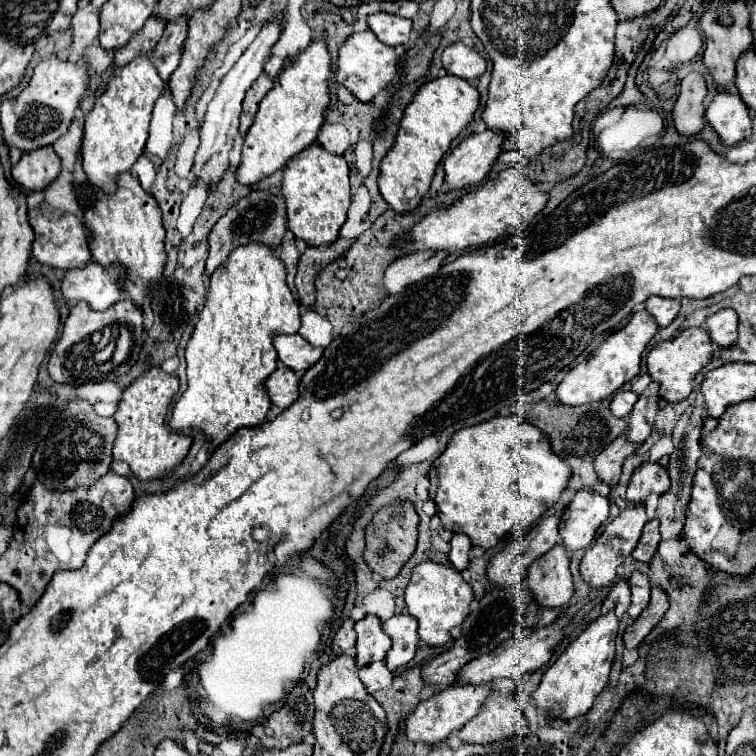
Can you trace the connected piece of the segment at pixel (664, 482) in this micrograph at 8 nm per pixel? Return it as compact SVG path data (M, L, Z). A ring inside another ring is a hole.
M645 462L633 472L627 488L627 500L631 504L643 504L649 494L665 494L669 490L669 474L663 466Z

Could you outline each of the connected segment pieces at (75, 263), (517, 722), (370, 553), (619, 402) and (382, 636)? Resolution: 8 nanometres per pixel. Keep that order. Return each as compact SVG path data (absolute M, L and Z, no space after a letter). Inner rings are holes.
M41 202L35 210L29 210L29 222L35 232L33 240L33 256L51 268L61 268L61 270L71 270L71 268L83 268L93 262L93 254L89 248L89 238L91 232L85 226L81 218L75 214L69 214L65 210L53 208L47 202Z
M493 690L487 696L479 714L459 730L461 740L477 744L483 742L489 744L505 740L509 736L527 736L527 734L529 734L529 724L519 704L515 702L515 694L503 696L497 690Z
M393 502L391 506L379 510L373 518L373 522L369 524L367 532L365 532L365 562L369 564L369 568L377 574L381 574L385 580L391 580L399 574L401 566L413 556L415 546L417 546L417 524L419 524L419 516L415 512L415 508L409 502Z
M627 390L627 392L617 392L613 402L611 402L611 414L615 414L617 418L627 418L627 414L631 414L633 406L637 402L637 394Z
M367 614L363 620L355 624L357 632L357 666L365 666L377 660L383 660L387 650L391 648L389 636L381 628L381 620L377 616Z

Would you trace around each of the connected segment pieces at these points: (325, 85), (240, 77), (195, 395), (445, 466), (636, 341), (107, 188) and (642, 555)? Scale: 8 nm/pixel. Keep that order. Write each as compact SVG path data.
M327 38L313 40L297 56L285 58L283 70L275 80L273 90L259 102L259 112L253 126L243 138L243 156L239 164L239 182L255 186L267 174L273 174L285 166L289 158L305 150L317 140L317 134L325 122L325 110L329 106L329 76L331 54Z
M281 18L263 24L259 34L255 36L255 40L247 46L247 50L235 62L235 66L221 78L221 84L219 84L213 100L209 102L207 112L205 112L205 120L201 124L201 146L195 154L195 164L193 164L193 174L197 180L207 180L209 186L213 186L215 182L221 180L223 172L227 170L227 166L229 166L227 154L233 146L233 138L237 136L237 128L239 128L241 102L243 102L249 86L263 74L263 66L269 60L271 48L279 40L279 34L281 34Z
M265 244L239 246L229 254L229 258L211 274L211 290L207 292L207 302L199 312L199 322L187 342L187 390L177 400L169 426L175 432L197 430L205 436L209 444L209 454L213 454L219 444L223 444L239 428L253 428L267 420L271 400L265 392L265 380L277 366L277 350L273 338L285 332L297 332L301 328L299 304L295 302L291 290L285 284L285 266Z
M509 415L507 418L497 416L481 424L457 430L451 436L445 452L433 462L433 470L429 476L431 482L429 498L437 506L437 516L443 520L443 526L447 530L455 532L449 542L451 552L447 554L455 570L461 572L467 568L469 564L467 554L471 550L471 542L475 546L489 550L505 534L527 530L533 522L537 522L543 516L543 512L559 500L559 494L567 486L569 476L571 476L571 468L551 450L547 436L537 426L523 422L518 415Z
M651 296L645 302L647 310L637 312L621 330L615 330L609 334L609 338L581 364L571 368L567 376L559 382L557 386L557 398L561 404L567 406L581 406L587 402L599 402L603 398L609 398L613 392L617 392L625 382L631 382L639 374L639 364L641 364L641 354L647 348L649 340L657 332L659 326L669 326L673 318L679 312L679 300L667 300L667 298L657 298Z
M139 56L111 78L105 94L97 98L93 110L87 114L81 142L81 166L87 174L87 180L95 188L103 190L103 194L113 194L119 174L129 172L143 154L149 136L153 102L161 92L163 82L155 64L149 56Z
M651 520L645 524L643 528L643 534L641 534L641 540L637 544L637 548L633 550L633 558L635 560L641 560L641 562L649 562L655 552L657 552L657 546L659 546L659 540L661 540L661 534L659 534L659 520Z

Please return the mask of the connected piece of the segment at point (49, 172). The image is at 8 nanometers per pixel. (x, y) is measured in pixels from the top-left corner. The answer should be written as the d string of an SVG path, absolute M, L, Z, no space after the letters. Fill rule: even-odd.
M41 146L39 150L27 150L13 166L13 178L29 190L45 190L61 170L61 158L53 146Z

